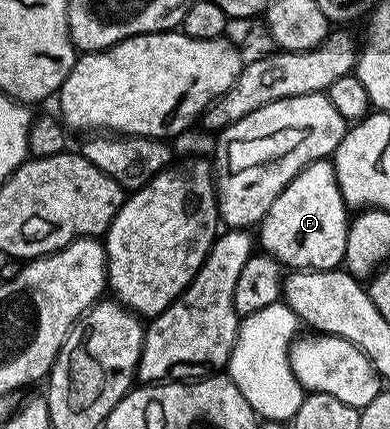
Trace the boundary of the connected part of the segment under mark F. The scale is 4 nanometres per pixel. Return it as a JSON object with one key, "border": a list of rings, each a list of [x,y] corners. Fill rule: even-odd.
{"border":[[[321,160],[312,162],[298,176],[294,176],[294,180],[290,180],[290,184],[278,196],[278,200],[274,200],[274,204],[270,204],[270,212],[266,212],[266,216],[258,224],[260,230],[260,238],[258,234],[258,242],[262,245],[263,253],[268,254],[271,258],[277,258],[280,265],[292,270],[335,270],[343,263],[344,253],[346,252],[346,236],[348,235],[348,224],[350,221],[350,207],[345,202],[342,192],[338,188],[338,180],[336,179],[336,170],[332,167],[331,161]]]}

